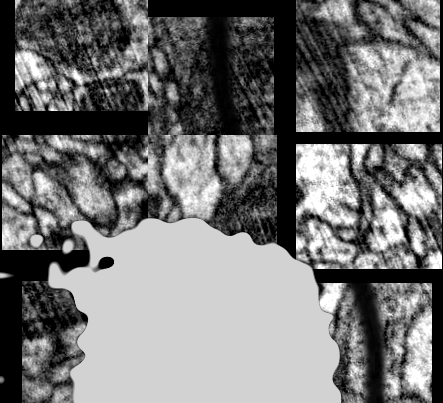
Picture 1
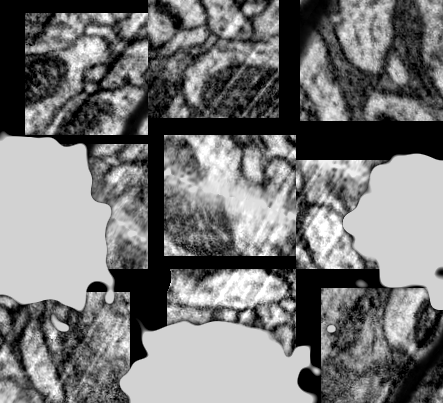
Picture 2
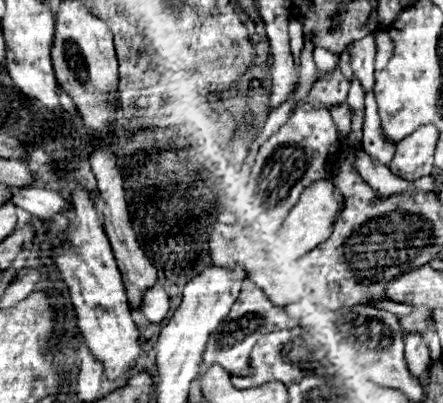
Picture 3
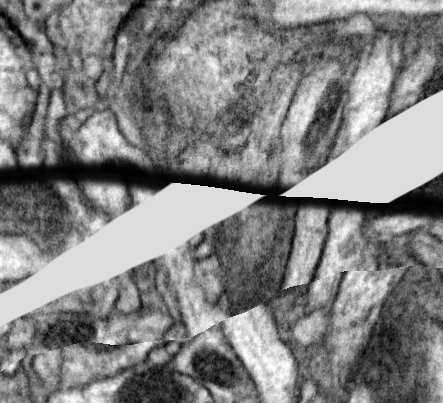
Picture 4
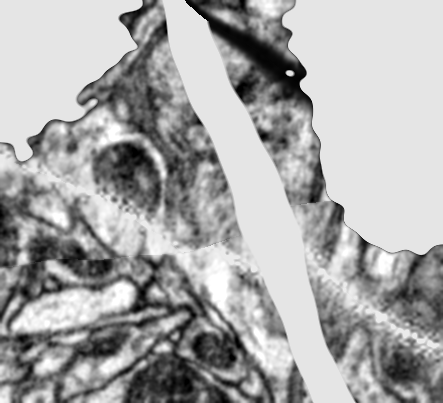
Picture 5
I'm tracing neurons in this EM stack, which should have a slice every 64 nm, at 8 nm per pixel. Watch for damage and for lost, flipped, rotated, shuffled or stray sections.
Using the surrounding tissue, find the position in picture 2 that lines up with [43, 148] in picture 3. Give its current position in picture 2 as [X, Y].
[430, 395]

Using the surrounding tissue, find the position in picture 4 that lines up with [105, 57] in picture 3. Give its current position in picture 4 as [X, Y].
[301, 101]

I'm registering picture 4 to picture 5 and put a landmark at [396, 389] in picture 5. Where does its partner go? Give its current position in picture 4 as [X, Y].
[351, 402]

